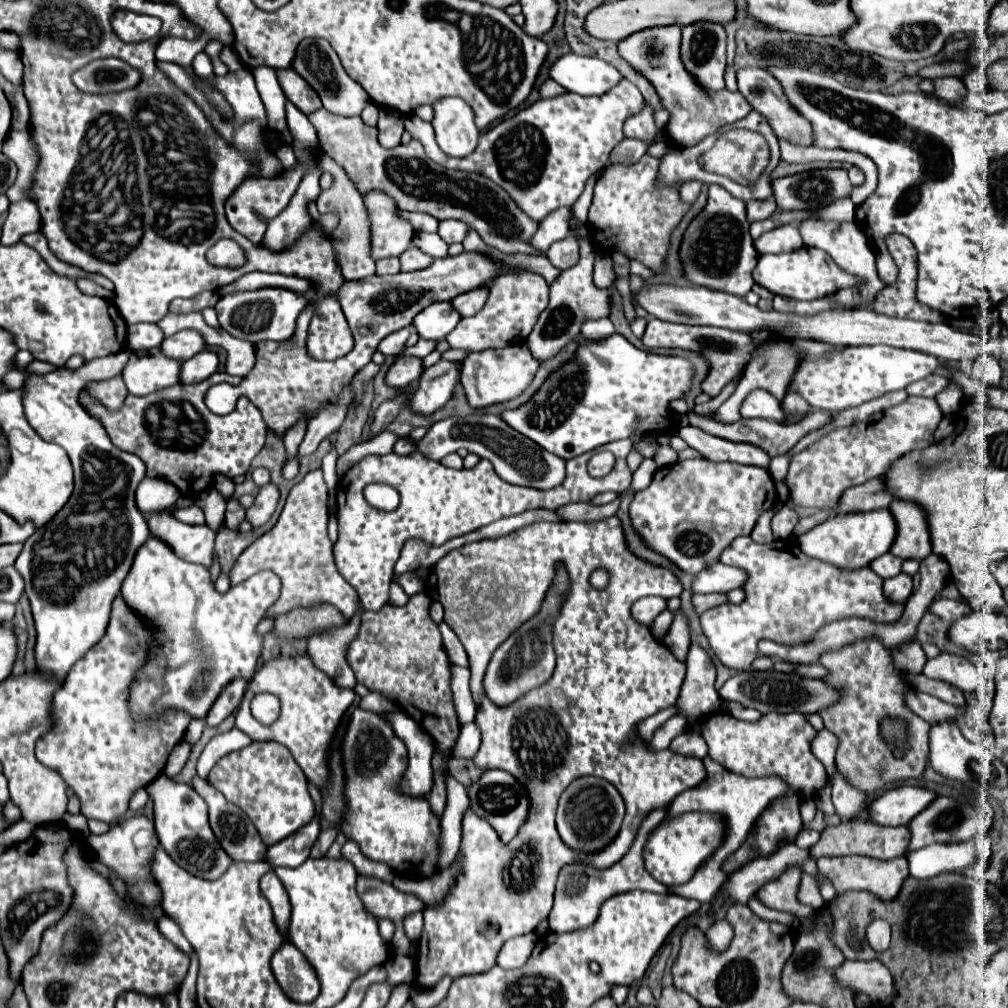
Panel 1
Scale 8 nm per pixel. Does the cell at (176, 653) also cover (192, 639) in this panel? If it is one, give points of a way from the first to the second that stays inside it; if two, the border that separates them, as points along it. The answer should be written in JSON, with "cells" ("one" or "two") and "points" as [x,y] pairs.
{"cells":"one","points":[[187,649]]}

